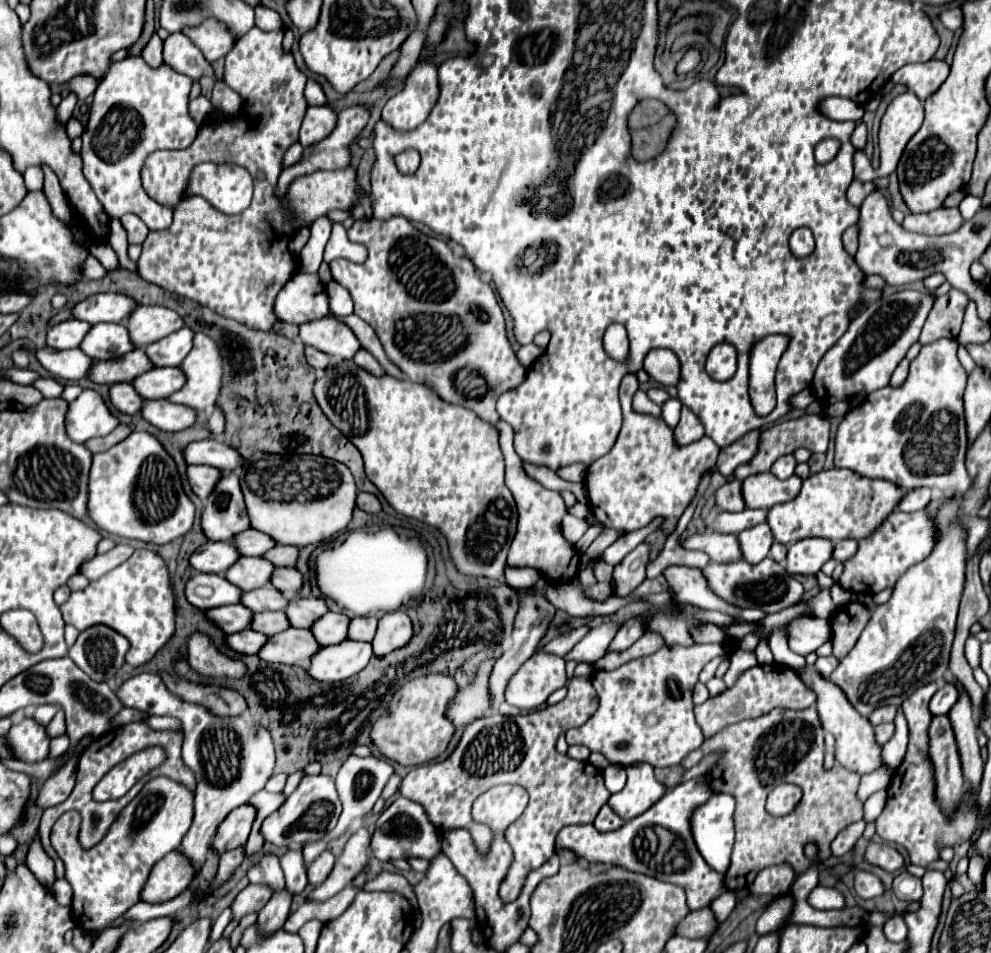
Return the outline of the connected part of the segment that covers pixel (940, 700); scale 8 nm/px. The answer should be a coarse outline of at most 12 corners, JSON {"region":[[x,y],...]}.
{"region":[[943,683],[933,695],[933,715],[947,715],[959,699],[953,683]]}

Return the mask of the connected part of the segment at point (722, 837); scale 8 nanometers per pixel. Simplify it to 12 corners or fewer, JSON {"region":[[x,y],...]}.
{"region":[[713,795],[697,809],[693,835],[703,859],[729,869],[735,797]]}

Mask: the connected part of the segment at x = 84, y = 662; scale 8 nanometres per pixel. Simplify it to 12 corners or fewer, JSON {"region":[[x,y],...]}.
{"region":[[107,625],[79,633],[69,657],[93,681],[109,681],[129,641]]}

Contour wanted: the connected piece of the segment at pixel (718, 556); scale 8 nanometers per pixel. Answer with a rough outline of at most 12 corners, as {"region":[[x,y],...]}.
{"region":[[737,533],[691,535],[685,549],[713,563],[743,559]]}

